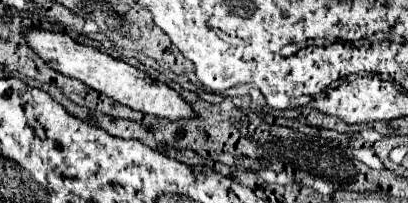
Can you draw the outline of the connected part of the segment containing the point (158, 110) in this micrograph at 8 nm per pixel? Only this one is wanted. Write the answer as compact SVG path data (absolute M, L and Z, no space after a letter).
M30 30L26 34L26 42L54 70L58 70L64 76L70 76L70 78L76 78L76 80L88 84L96 92L110 96L114 102L118 102L122 106L128 106L128 108L138 110L142 114L168 118L168 120L182 120L182 118L194 118L196 116L192 106L188 102L184 102L180 98L180 94L176 90L172 90L170 86L160 84L156 80L150 80L150 76L146 72L136 70L136 68L132 68L120 60L114 60L112 56L108 56L96 48L78 44L66 34L46 32L46 30Z

